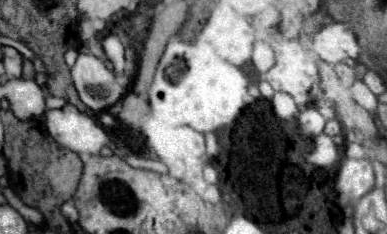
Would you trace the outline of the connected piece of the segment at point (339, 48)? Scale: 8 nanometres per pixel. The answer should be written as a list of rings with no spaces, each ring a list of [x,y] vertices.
[[[333,22],[323,26],[313,38],[313,50],[319,54],[321,60],[329,64],[339,64],[347,58],[357,58],[359,44],[345,22]]]

